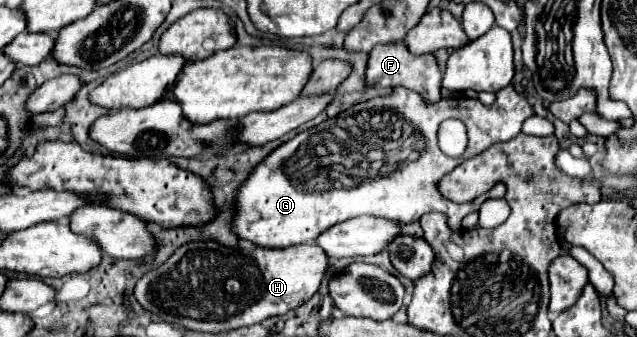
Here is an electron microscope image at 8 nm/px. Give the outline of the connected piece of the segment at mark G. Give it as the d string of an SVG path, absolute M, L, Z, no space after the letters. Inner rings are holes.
M512 85L506 89L500 89L496 93L496 103L492 107L484 107L478 99L468 97L452 97L452 99L440 99L432 105L420 97L420 93L396 87L390 95L374 97L366 103L358 103L350 107L348 111L310 127L302 133L298 133L288 143L280 145L276 151L272 151L246 179L246 183L238 189L236 195L236 219L232 223L234 233L260 247L288 247L288 245L300 245L300 243L314 243L320 233L330 229L332 225L344 223L352 217L360 215L372 215L372 217L384 217L390 221L400 223L414 223L424 213L438 211L448 217L448 227L452 231L462 229L462 219L468 213L474 213L480 209L480 205L486 199L492 197L504 197L506 186L504 183L497 183L493 188L476 197L470 203L454 203L442 197L436 189L436 183L442 175L446 175L450 169L454 169L468 157L474 157L482 149L508 141L520 133L522 123L532 115L530 103L514 91ZM448 113L456 119L462 119L468 129L468 147L462 157L446 157L438 147L438 127L448 117Z

